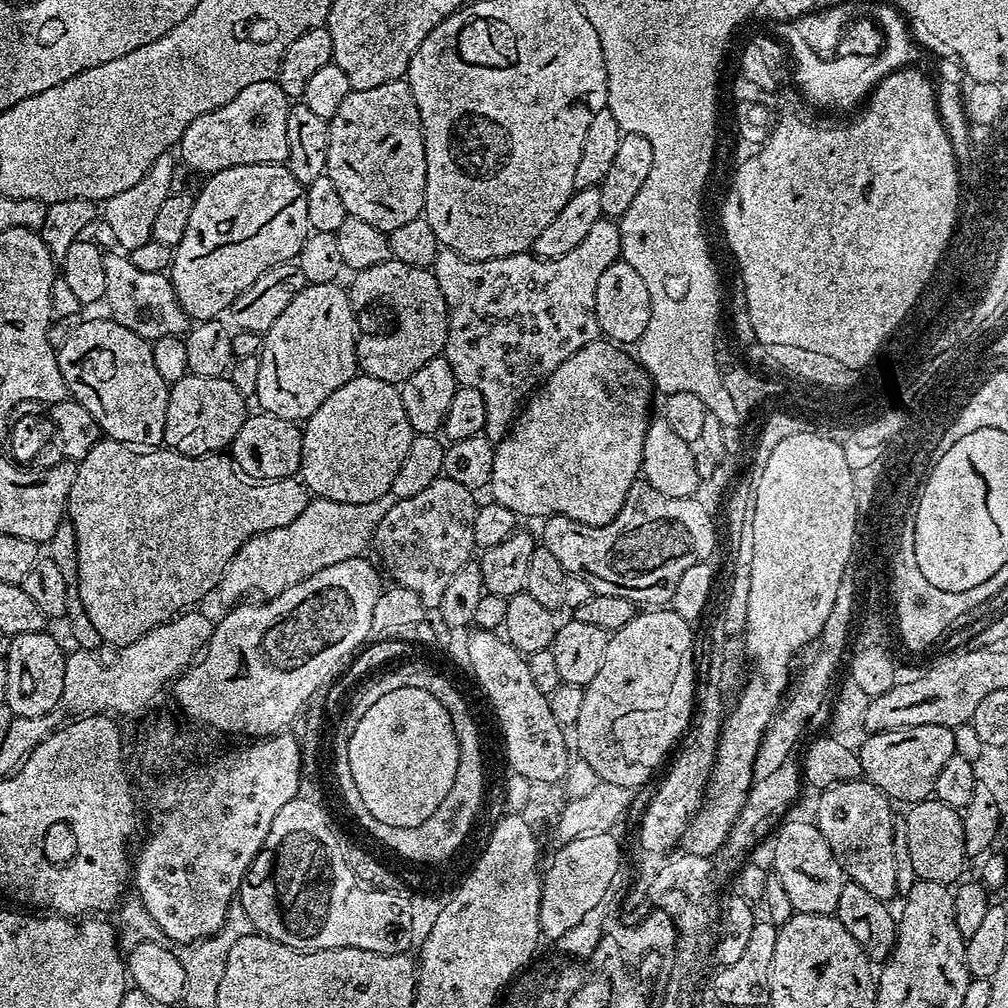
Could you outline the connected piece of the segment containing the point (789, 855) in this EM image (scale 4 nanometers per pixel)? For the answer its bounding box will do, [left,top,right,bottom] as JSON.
[772,819,846,915]

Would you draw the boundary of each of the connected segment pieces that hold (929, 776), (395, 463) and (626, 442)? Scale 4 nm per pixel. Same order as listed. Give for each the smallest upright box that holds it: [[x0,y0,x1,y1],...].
[[859,724,956,806],[299,374,414,504],[490,338,654,526]]

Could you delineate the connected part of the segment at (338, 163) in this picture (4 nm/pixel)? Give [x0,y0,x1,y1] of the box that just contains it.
[326,79,426,232]

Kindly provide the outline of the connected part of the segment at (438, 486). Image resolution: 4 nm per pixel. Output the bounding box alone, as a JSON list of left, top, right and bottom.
[371,474,477,609]

